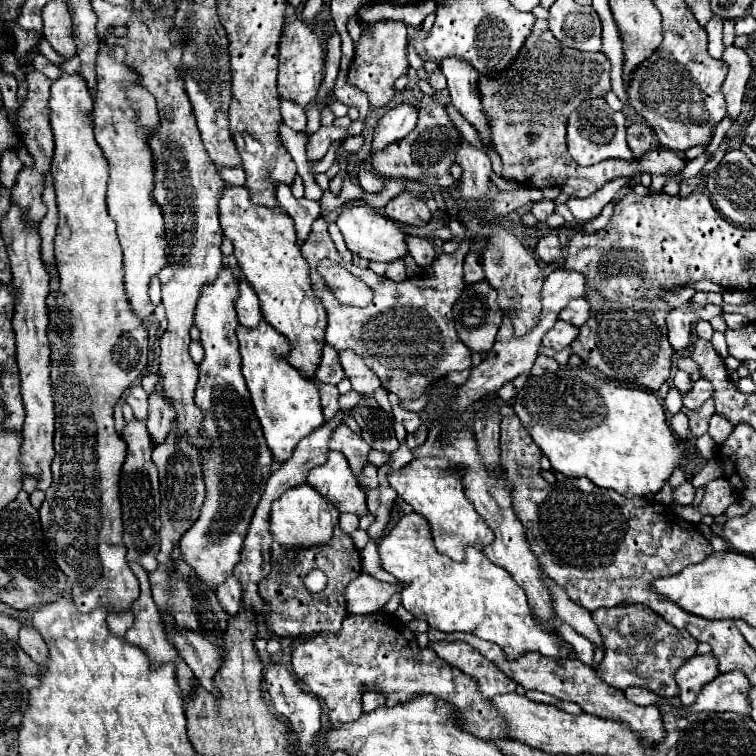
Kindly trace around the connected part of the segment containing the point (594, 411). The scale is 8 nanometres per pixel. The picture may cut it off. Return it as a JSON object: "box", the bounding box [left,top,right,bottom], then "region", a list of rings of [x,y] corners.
{"box":[514,369,686,499],"region":[[[558,369],[556,375],[530,377],[518,391],[514,411],[556,473],[586,477],[628,499],[656,495],[672,471],[686,463],[686,447],[672,433],[654,393],[614,385],[588,369]]]}

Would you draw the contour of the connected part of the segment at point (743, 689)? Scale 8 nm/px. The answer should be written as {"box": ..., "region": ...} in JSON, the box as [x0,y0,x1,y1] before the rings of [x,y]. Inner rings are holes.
{"box":[686,671,752,715],"region":[[[742,671],[722,673],[712,683],[702,687],[696,703],[692,707],[686,707],[686,711],[734,711],[740,715],[750,715],[750,689],[752,683]]]}

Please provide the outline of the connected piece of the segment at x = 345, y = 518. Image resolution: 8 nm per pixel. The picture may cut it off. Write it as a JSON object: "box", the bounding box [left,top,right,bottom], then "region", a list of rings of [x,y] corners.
{"box":[340,513,358,535],"region":[[[342,513],[340,515],[340,529],[350,535],[354,529],[358,527],[358,517],[356,515],[350,515],[350,513]]]}

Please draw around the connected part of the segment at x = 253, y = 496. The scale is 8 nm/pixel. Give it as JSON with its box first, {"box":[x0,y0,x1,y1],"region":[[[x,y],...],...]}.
{"box":[180,265,272,591],"region":[[[224,265],[216,283],[208,283],[200,293],[194,313],[194,325],[200,331],[200,341],[206,351],[204,361],[200,363],[196,405],[204,411],[202,429],[212,439],[212,449],[202,451],[206,501],[194,527],[184,533],[184,539],[180,539],[180,553],[196,571],[200,583],[212,587],[212,591],[232,575],[232,569],[240,561],[240,547],[248,531],[248,523],[272,473],[272,455],[266,447],[262,427],[254,415],[250,393],[240,371],[236,339],[238,317],[234,309],[236,291],[238,281],[230,267]]]}

